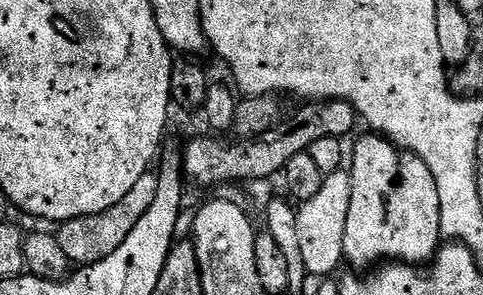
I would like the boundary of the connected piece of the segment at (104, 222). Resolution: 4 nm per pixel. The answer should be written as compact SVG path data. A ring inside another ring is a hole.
M148 173L137 180L133 189L129 189L129 193L125 193L125 197L121 197L121 201L117 201L117 205L113 205L113 209L105 209L105 213L77 217L58 224L54 237L65 252L68 264L86 265L105 261L105 257L109 257L109 253L114 253L124 243L125 237L129 237L129 233L133 233L137 221L141 221L141 217L148 211L149 205L153 205L153 196L156 193L157 174Z

